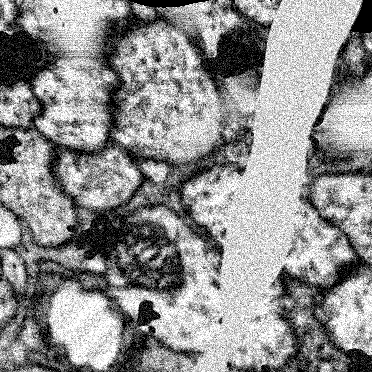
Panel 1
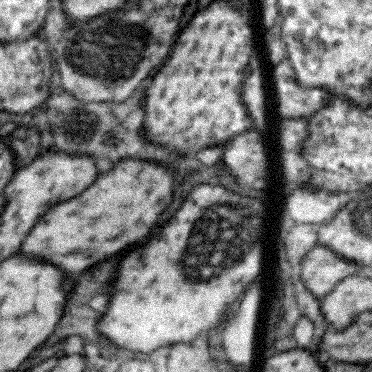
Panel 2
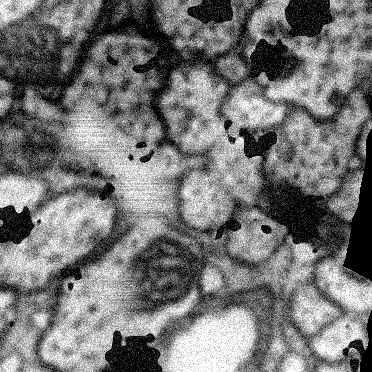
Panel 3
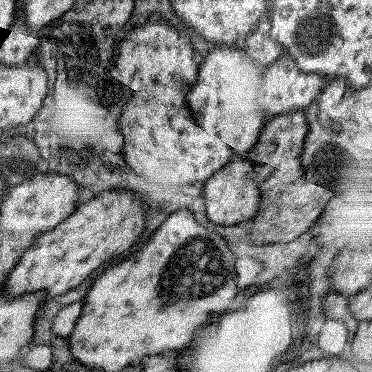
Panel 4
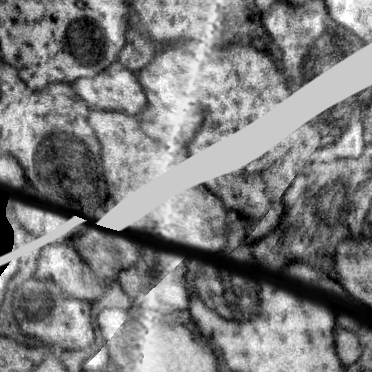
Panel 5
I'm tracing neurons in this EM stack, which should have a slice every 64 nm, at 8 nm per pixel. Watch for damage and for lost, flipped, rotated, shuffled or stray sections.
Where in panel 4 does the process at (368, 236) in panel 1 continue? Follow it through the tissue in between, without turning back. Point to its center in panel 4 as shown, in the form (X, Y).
(29, 210)

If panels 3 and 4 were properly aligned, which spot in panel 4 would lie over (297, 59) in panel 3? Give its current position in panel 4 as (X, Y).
(336, 22)

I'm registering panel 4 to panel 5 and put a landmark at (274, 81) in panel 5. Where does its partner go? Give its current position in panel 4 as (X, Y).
(117, 70)

